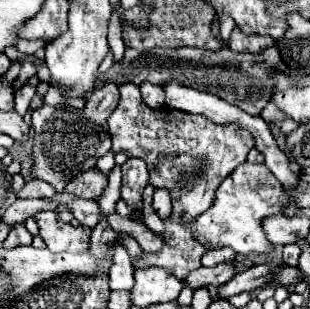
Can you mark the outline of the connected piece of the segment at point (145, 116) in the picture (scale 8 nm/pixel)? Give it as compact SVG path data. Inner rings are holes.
M127 83L123 87L119 87L121 99L119 99L119 107L113 111L113 115L109 117L109 135L113 139L113 151L125 151L129 157L139 157L145 159L145 165L149 169L149 185L155 189L167 189L171 193L171 203L173 203L173 211L171 217L165 219L165 229L163 233L159 233L159 237L165 241L163 249L159 253L143 253L141 257L137 257L133 261L135 267L163 267L167 271L171 271L179 281L183 281L193 269L201 267L201 257L207 253L207 249L193 239L189 225L201 215L205 213L213 201L215 201L215 191L221 185L221 181L225 177L229 177L237 165L245 163L247 153L255 147L255 139L247 129L241 129L237 125L219 125L213 123L205 117L197 117L197 115L189 115L183 111L175 111L175 109L151 109L143 103L139 87L133 83Z

